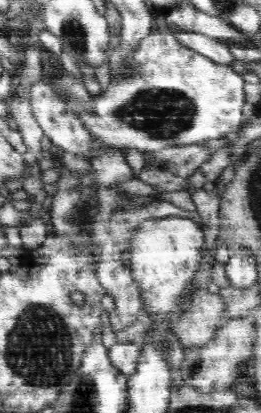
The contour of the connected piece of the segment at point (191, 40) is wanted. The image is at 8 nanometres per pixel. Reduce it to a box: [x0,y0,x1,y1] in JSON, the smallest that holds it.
[171,32,236,66]

